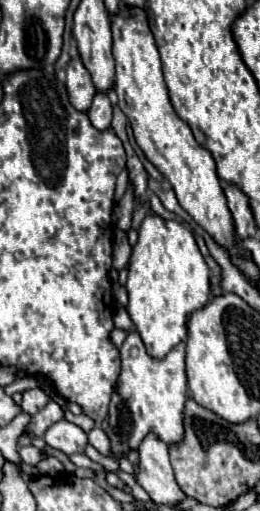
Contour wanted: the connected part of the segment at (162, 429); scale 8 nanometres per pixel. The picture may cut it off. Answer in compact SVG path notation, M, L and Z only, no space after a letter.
M131 331L121 345L121 373L119 381L115 385L115 391L109 401L109 417L105 425L105 435L111 441L111 455L115 459L127 457L131 449L137 449L141 441L149 435L155 433L161 441L165 441L169 447L179 445L183 441L183 409L185 409L185 399L187 399L187 379L185 379L185 343L179 343L173 347L165 359L153 359L147 355L145 345L141 343L141 337L137 331Z

